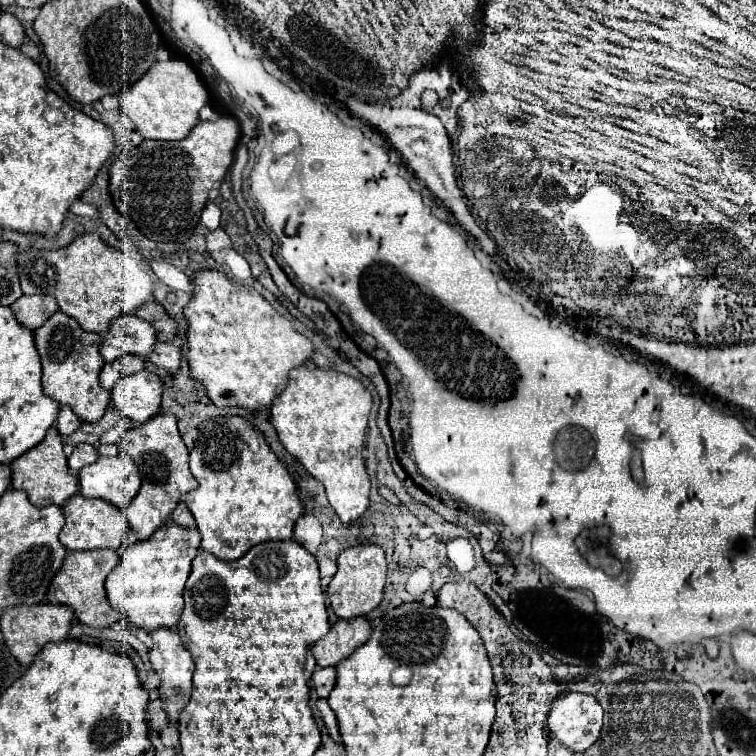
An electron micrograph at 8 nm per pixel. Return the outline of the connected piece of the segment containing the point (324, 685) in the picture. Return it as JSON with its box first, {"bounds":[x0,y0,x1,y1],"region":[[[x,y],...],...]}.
{"bounds":[312,667,336,697],"region":[[[318,667],[312,675],[312,685],[318,697],[328,697],[336,683],[336,669],[334,667]]]}

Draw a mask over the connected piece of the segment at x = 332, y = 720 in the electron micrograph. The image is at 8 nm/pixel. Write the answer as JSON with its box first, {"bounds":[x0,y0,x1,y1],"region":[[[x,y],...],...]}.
{"bounds":[316,699,340,743],"region":[[[318,699],[316,701],[316,707],[318,707],[318,711],[320,711],[320,715],[322,715],[322,721],[324,721],[324,725],[326,725],[326,729],[328,729],[328,735],[336,741],[336,743],[340,743],[340,733],[338,733],[338,723],[336,723],[336,717],[334,717],[334,711],[328,707],[328,703],[326,703],[326,699]]]}

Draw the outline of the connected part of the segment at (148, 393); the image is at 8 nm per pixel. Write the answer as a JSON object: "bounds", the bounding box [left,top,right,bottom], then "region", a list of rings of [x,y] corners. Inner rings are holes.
{"bounds":[112,371,164,425],"region":[[[140,371],[134,375],[126,375],[116,383],[112,401],[126,417],[130,417],[136,425],[142,425],[156,413],[160,413],[162,391],[164,387],[156,373]]]}

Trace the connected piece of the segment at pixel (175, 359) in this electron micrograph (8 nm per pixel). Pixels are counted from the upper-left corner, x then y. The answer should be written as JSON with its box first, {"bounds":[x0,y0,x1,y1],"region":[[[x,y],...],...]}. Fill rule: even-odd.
{"bounds":[148,343,182,375],"region":[[[156,343],[154,351],[148,357],[154,365],[158,365],[160,369],[168,371],[170,375],[174,375],[180,369],[180,359],[182,359],[182,351],[172,345],[172,343]]]}

